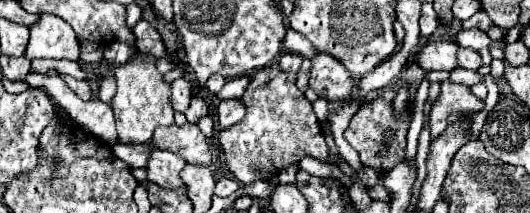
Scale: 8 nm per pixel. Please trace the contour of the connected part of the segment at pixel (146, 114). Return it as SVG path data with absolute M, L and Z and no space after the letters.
M139 55L139 59L131 59L125 65L115 69L117 77L117 95L113 97L113 113L117 123L117 133L121 143L149 143L153 131L161 125L173 123L173 107L169 103L169 83L155 67L153 59L143 59L151 55Z

